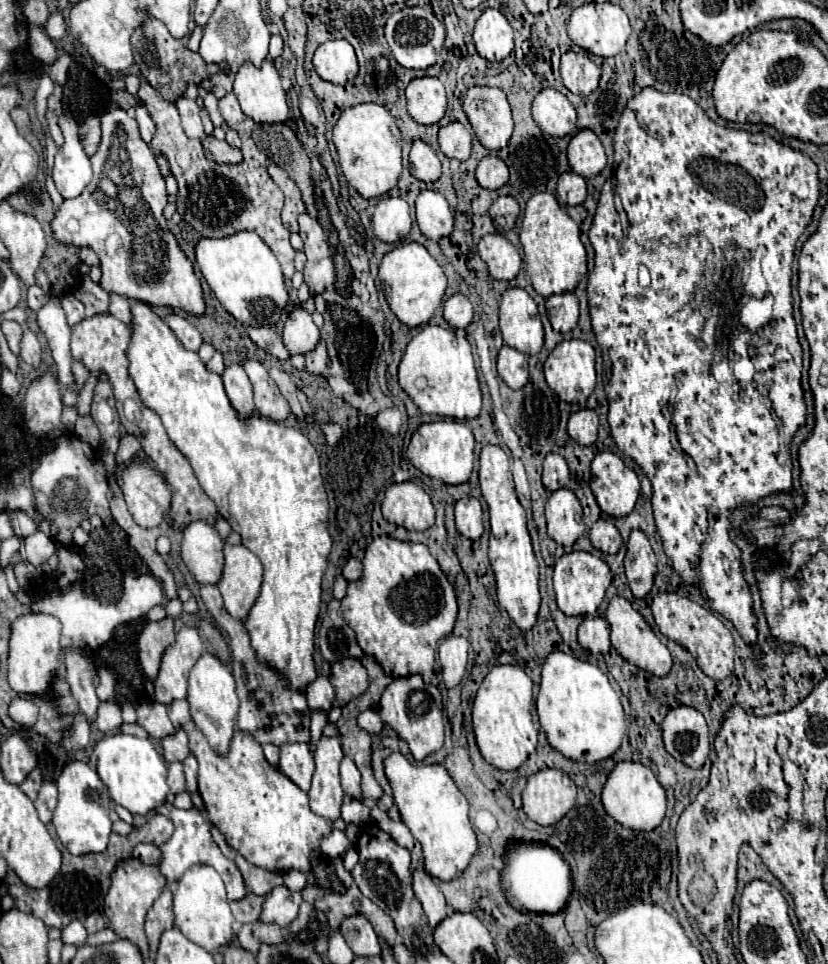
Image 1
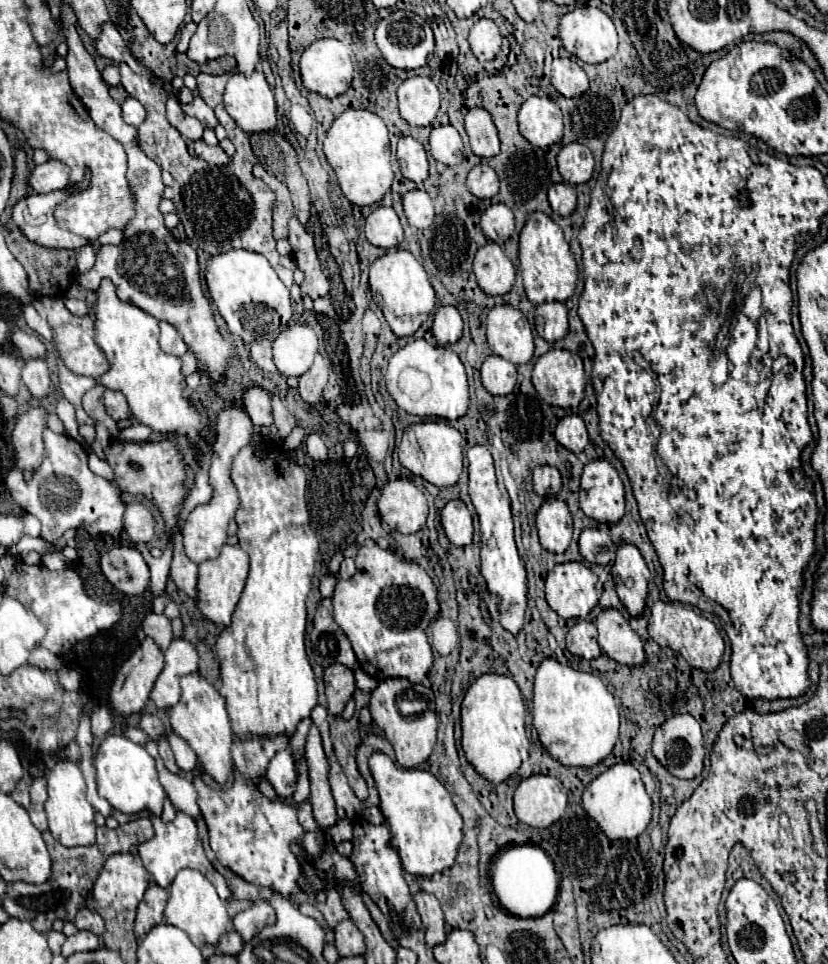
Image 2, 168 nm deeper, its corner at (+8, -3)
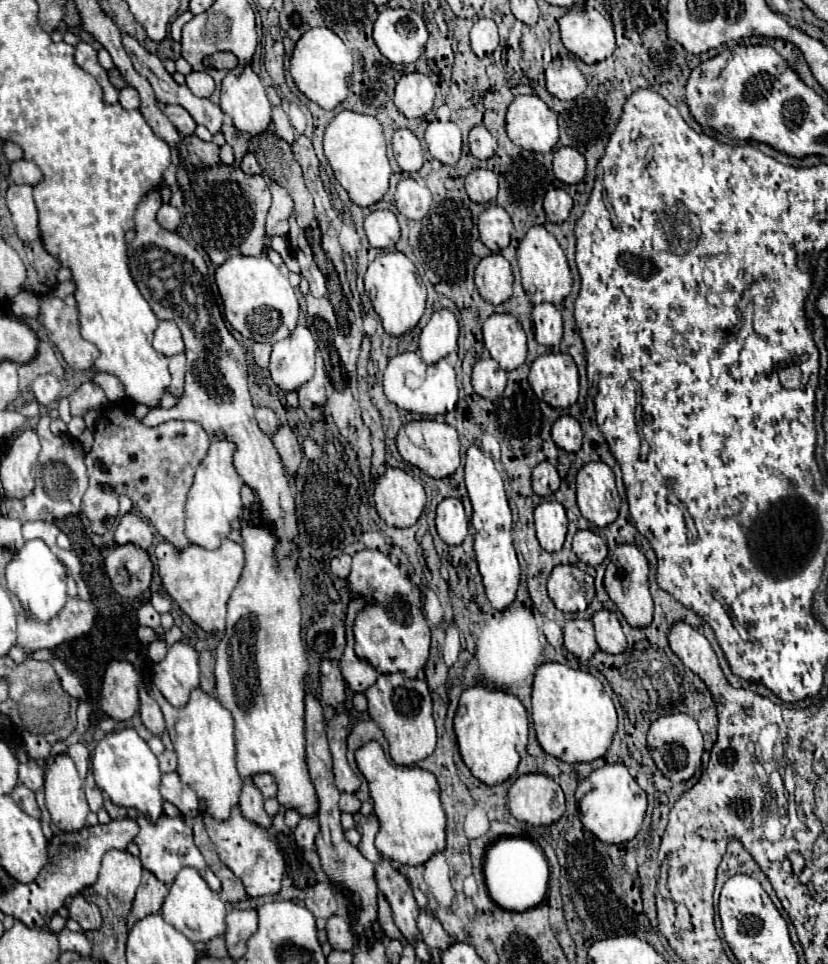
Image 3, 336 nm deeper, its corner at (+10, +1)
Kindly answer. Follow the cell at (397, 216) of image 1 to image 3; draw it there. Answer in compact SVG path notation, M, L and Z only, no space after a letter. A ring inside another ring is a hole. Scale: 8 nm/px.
M376 209L364 219L364 231L368 243L376 249L394 249L396 241L400 239L400 225L396 215L388 209Z

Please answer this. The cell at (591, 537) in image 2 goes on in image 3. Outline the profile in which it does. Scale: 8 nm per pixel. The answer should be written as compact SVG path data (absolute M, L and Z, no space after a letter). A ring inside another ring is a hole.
M578 531L572 541L572 551L586 565L600 565L608 555L604 537L594 531Z

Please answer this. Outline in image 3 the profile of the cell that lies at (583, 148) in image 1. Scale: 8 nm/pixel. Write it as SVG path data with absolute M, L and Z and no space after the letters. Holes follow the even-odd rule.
M560 147L554 153L552 171L558 181L562 181L566 185L578 185L584 179L586 163L584 163L584 157L576 149Z

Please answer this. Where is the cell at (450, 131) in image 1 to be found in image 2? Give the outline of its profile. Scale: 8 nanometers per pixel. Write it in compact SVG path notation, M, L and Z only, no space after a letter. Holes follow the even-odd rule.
M438 125L430 133L430 153L436 161L444 165L458 165L464 155L464 145L460 133L452 125Z

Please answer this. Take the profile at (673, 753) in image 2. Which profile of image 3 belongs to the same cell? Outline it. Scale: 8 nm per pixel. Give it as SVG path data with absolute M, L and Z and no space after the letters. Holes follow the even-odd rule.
M684 713L664 715L664 717L660 717L658 721L654 721L650 725L650 731L648 731L648 751L650 751L656 767L672 783L688 781L694 775L694 771L700 767L702 747L704 747L702 733L698 729L698 723L690 715L684 715Z

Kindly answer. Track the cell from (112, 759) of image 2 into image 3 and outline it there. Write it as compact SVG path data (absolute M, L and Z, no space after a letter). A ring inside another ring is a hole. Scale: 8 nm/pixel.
M134 729L108 733L104 739L100 739L92 753L92 771L94 771L96 785L112 799L114 805L134 807L148 821L158 821L158 817L164 813L162 809L164 799L158 789L162 777L158 769L158 759L150 751L148 743Z

